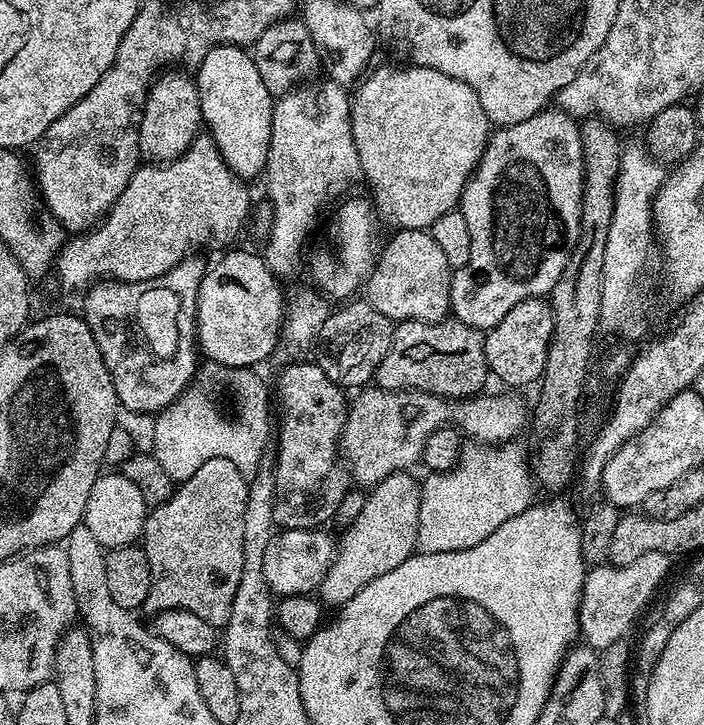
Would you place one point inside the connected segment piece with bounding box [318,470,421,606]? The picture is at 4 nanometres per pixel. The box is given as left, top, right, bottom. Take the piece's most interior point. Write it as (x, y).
(384, 535)

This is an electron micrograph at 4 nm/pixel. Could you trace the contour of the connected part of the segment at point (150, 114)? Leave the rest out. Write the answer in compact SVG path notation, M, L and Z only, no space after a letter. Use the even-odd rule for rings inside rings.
M184 70L161 72L152 81L152 89L149 90L144 103L138 134L143 159L148 162L177 160L192 145L197 136L201 135L203 123L195 79Z

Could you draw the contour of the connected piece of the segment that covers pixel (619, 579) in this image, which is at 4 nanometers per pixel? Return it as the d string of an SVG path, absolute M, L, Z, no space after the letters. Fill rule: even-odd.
M651 552L642 554L638 562L615 565L611 562L593 567L584 577L584 589L580 595L580 631L579 635L584 636L583 643L593 650L599 650L610 646L610 642L618 642L625 639L636 620L636 615L648 604L648 599L656 592L656 587L668 576L669 553Z

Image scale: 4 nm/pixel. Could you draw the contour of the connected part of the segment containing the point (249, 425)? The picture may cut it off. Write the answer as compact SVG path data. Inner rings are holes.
M235 368L229 371L228 382L232 392L238 402L238 416L228 418L216 409L216 404L209 392L198 384L191 385L185 389L173 404L166 406L162 411L155 413L156 425L154 426L154 446L150 453L158 462L162 462L162 470L170 474L174 482L183 482L190 478L191 474L202 466L202 463L208 462L212 458L227 458L238 467L238 472L245 479L251 480L256 476L257 470L263 463L262 454L266 442L270 440L270 428L268 432L268 400L270 404L270 388L264 384L263 380L255 373L252 368Z

